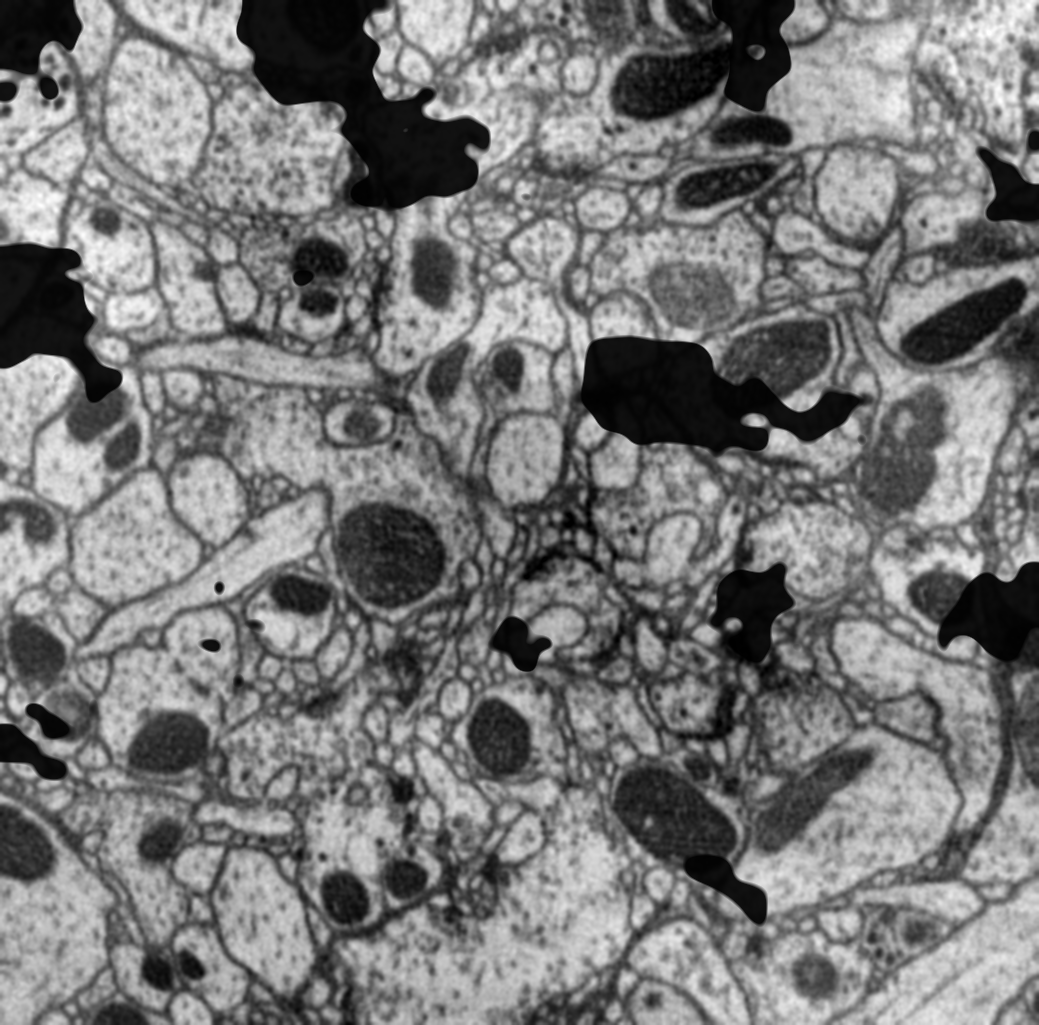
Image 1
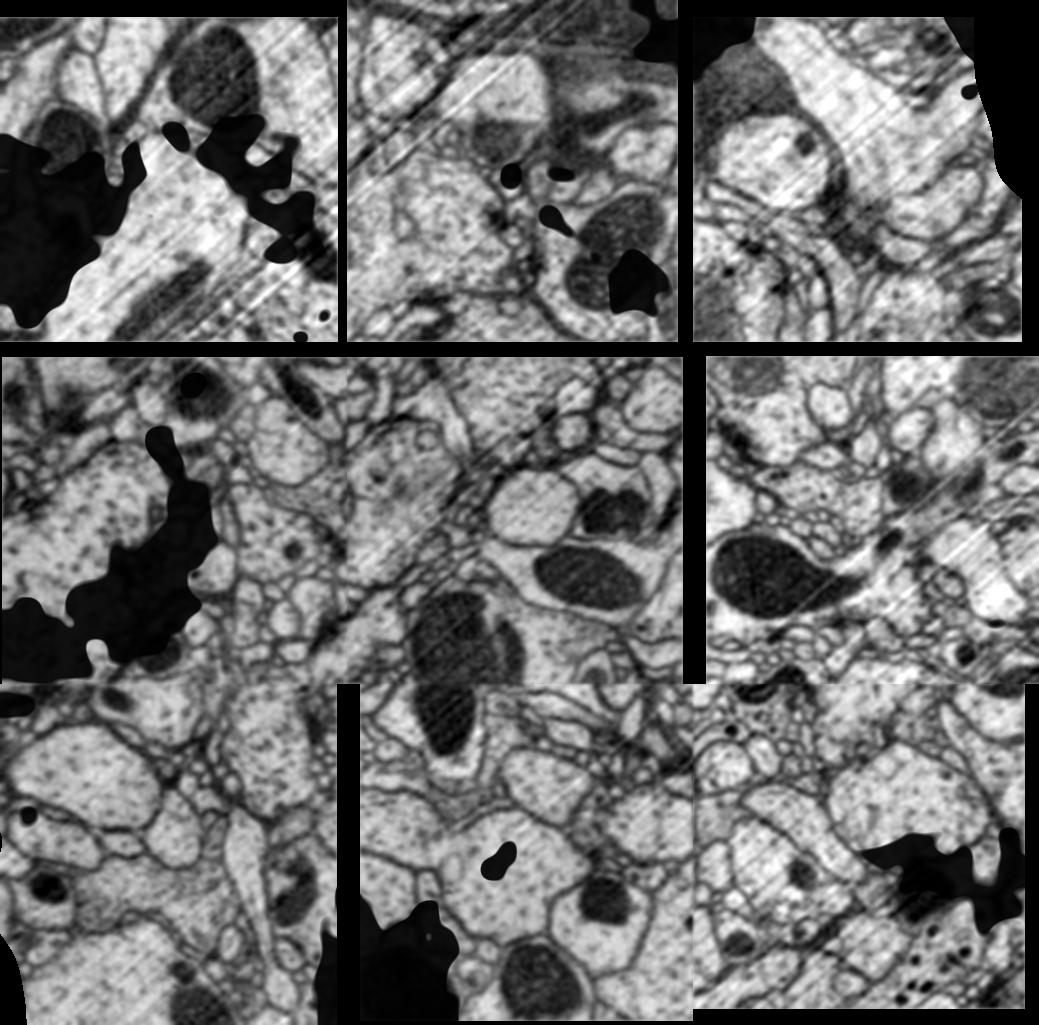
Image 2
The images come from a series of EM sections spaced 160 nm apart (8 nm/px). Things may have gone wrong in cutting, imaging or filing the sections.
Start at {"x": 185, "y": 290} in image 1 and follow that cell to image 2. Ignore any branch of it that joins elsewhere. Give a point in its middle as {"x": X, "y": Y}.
{"x": 805, "y": 822}

